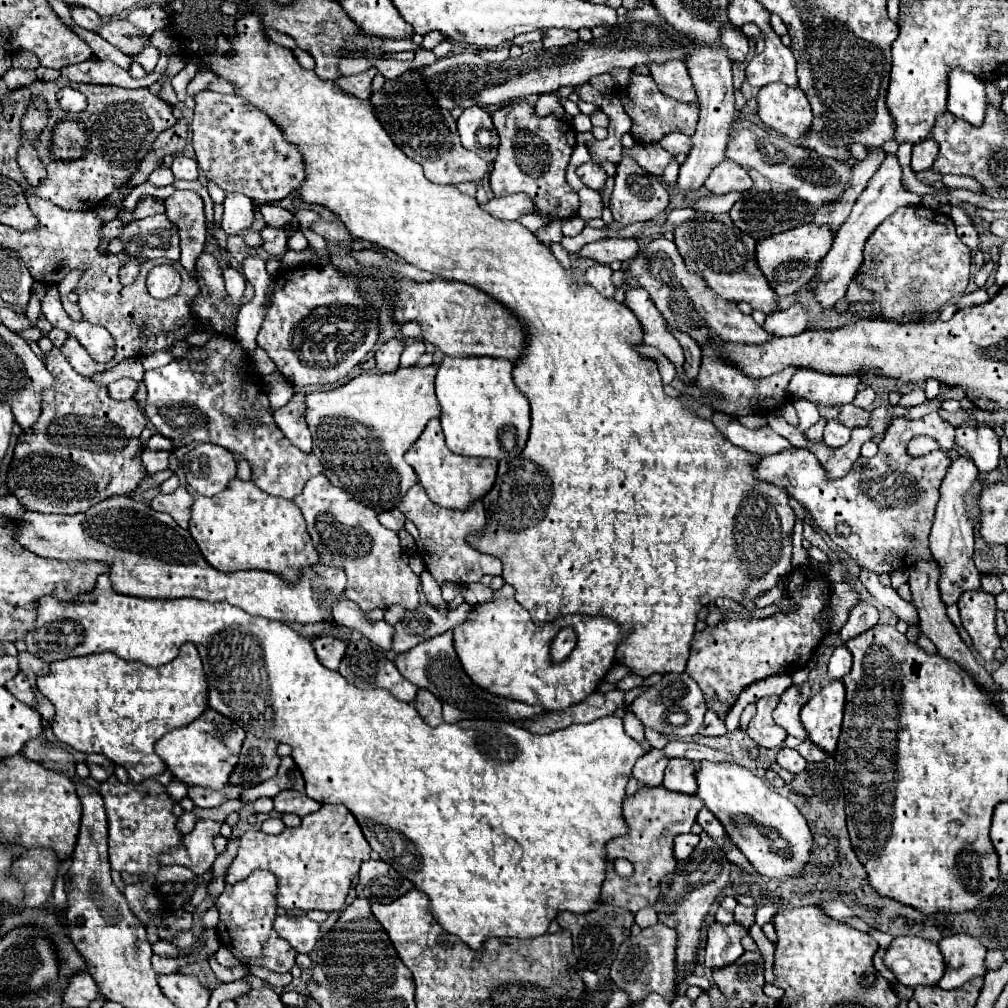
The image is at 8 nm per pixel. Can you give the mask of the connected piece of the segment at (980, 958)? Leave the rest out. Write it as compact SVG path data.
M954 933L950 937L944 937L938 947L946 963L946 973L938 983L942 989L956 989L966 981L982 977L986 973L988 949L978 941L978 937L972 937L968 933Z

